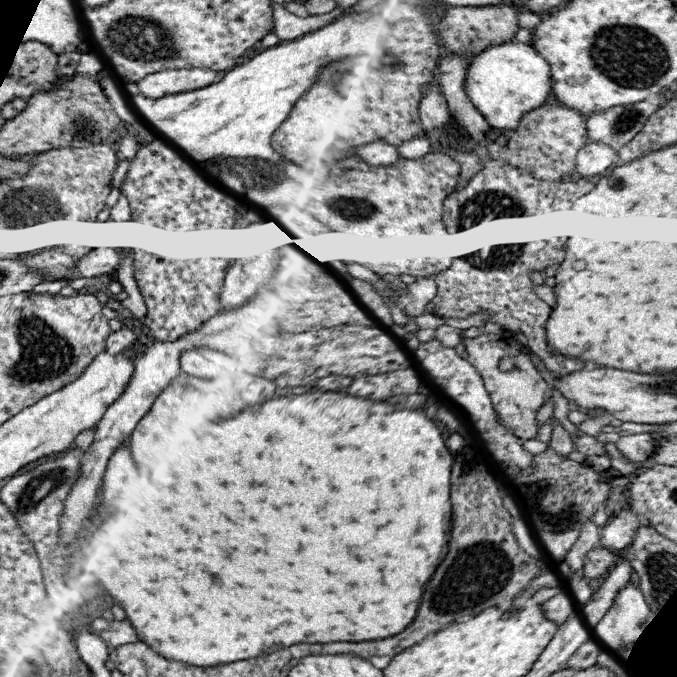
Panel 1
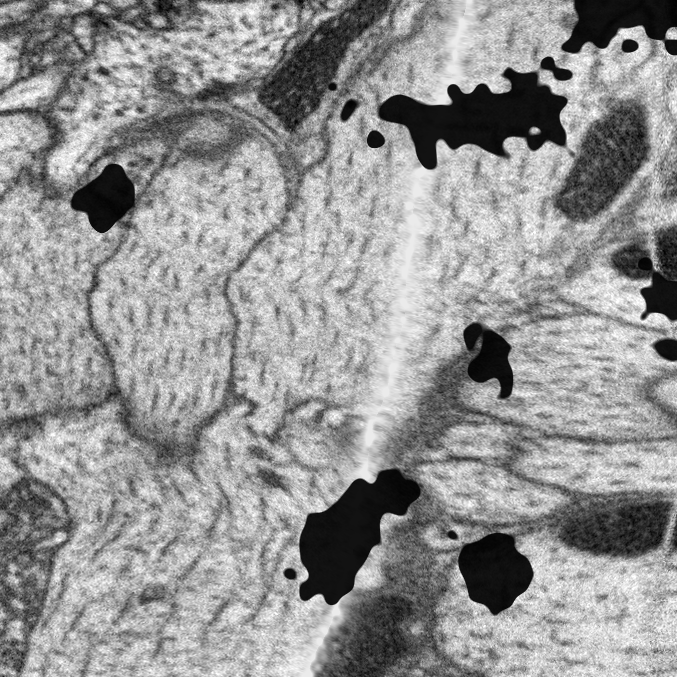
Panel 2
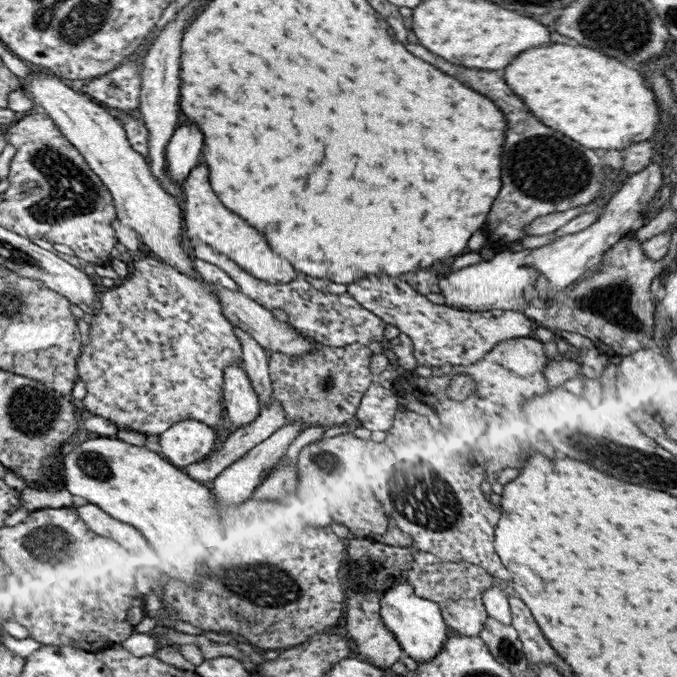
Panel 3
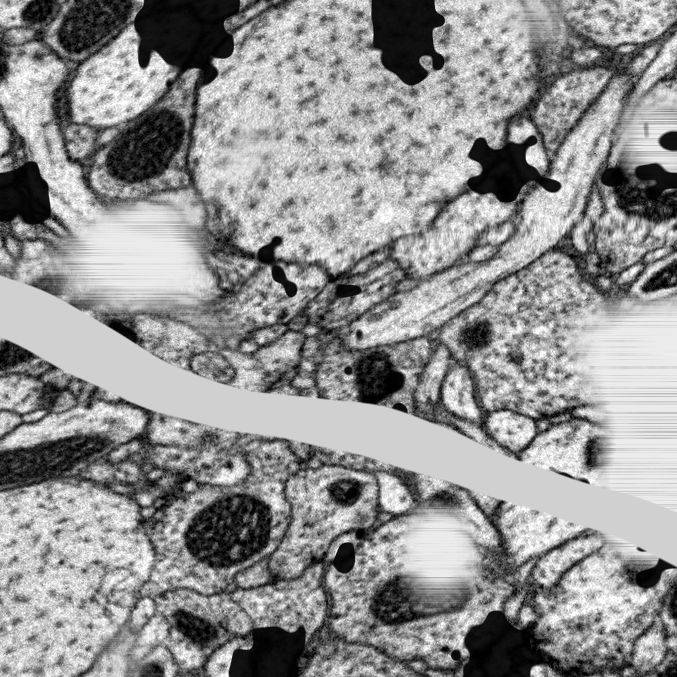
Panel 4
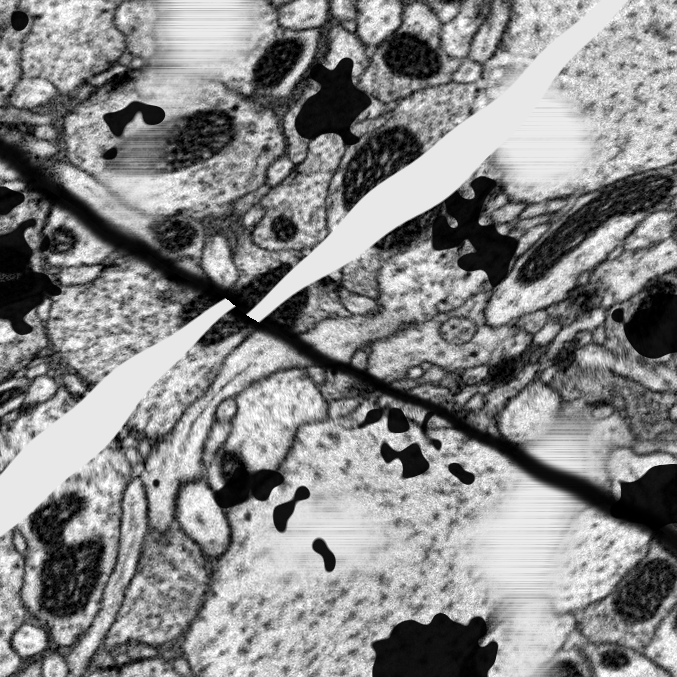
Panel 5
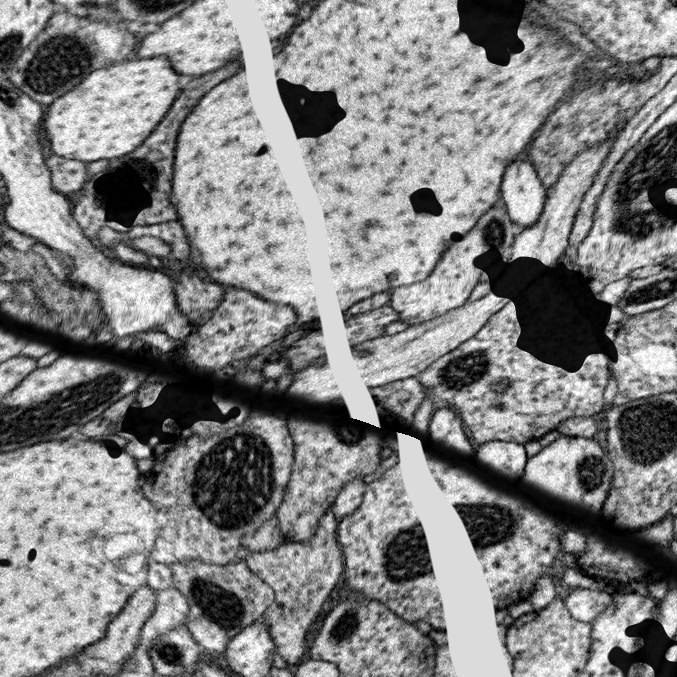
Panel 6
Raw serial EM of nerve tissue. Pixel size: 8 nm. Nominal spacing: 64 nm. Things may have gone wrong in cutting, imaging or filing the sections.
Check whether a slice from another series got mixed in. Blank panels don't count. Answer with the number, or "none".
2

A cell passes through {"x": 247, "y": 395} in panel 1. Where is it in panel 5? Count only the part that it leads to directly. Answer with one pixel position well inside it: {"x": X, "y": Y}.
{"x": 265, "y": 417}

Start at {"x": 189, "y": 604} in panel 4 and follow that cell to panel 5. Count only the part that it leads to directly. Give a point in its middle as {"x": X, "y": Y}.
{"x": 409, "y": 60}

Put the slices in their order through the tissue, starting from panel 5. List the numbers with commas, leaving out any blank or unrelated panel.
5, 6, 4, 3, 1

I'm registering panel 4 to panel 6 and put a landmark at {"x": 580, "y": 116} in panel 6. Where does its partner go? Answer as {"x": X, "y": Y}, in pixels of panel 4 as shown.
{"x": 572, "y": 94}

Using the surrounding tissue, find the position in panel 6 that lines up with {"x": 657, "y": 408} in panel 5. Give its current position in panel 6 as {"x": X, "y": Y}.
{"x": 22, "y": 272}

